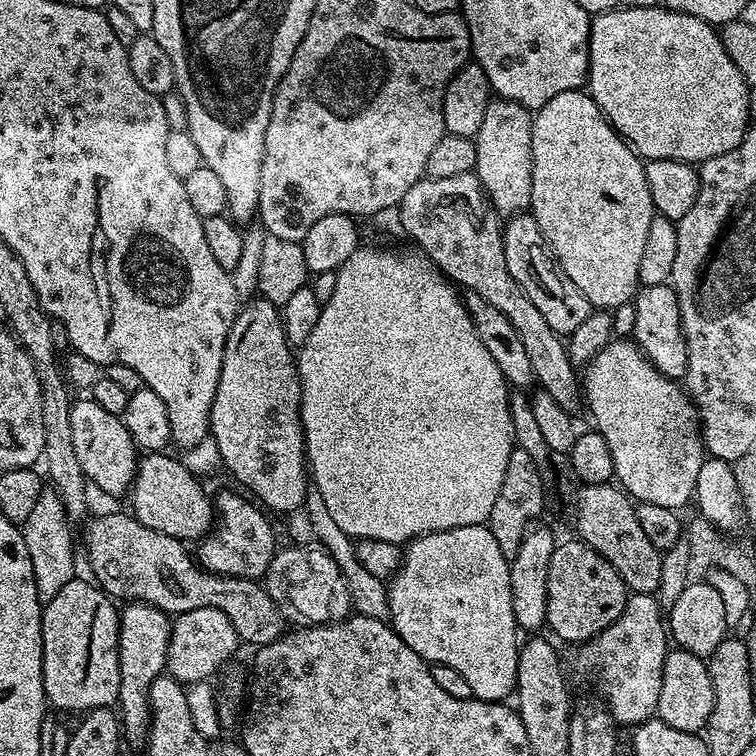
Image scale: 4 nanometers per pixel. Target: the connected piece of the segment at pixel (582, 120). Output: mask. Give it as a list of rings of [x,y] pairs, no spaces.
[[[587,91],[563,92],[550,98],[546,106],[535,109],[532,118],[530,215],[548,239],[548,247],[564,276],[570,278],[578,290],[582,290],[593,309],[616,309],[631,301],[641,287],[638,265],[654,215],[644,166],[645,161],[616,133]]]

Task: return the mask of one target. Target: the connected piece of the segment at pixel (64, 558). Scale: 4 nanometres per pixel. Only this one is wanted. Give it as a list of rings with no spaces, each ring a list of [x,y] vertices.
[[[45,490],[40,493],[30,518],[22,525],[26,550],[30,554],[30,566],[34,566],[34,582],[38,586],[38,598],[41,605],[50,602],[66,582],[70,582],[77,575],[76,552],[72,549],[73,521],[69,520],[60,496],[55,490]]]

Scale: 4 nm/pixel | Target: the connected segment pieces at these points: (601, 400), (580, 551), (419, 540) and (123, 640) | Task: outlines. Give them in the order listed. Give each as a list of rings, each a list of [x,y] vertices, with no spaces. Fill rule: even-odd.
[[[616,338],[583,369],[582,396],[586,401],[586,408],[592,411],[595,431],[600,432],[609,447],[619,487],[633,501],[683,509],[683,504],[695,497],[698,470],[702,470],[706,459],[700,418],[687,391],[677,381],[666,379],[644,357],[639,344],[628,338]]]
[[[578,538],[571,539],[565,544],[564,541],[557,543],[550,558],[550,578],[546,578],[546,624],[549,629],[552,627],[551,635],[557,641],[569,640],[570,643],[576,644],[575,646],[580,646],[592,640],[602,630],[606,630],[619,618],[630,593],[618,570],[614,570],[614,566],[610,566],[610,562],[602,558],[602,554],[598,554]]]
[[[487,523],[475,524],[474,526],[458,526],[450,530],[441,532],[431,532],[425,536],[417,536],[403,549],[402,559],[392,577],[387,581],[388,591],[388,617],[392,628],[418,654],[421,658],[428,661],[429,665],[441,664],[442,666],[451,666],[453,670],[458,670],[462,678],[470,685],[473,697],[477,700],[495,700],[504,702],[515,693],[516,690],[516,671],[518,670],[518,654],[520,653],[520,644],[516,619],[514,618],[514,602],[510,598],[510,570],[508,569],[509,560],[502,554],[502,549],[498,547],[498,541],[494,534],[488,529]]]
[[[128,602],[119,609],[118,666],[120,667],[120,699],[118,719],[122,736],[132,744],[143,745],[148,738],[152,723],[152,711],[148,705],[148,691],[156,676],[168,667],[168,643],[172,625],[168,613],[149,604]]]

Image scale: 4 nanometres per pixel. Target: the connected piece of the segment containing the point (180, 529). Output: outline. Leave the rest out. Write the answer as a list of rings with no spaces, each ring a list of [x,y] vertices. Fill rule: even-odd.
[[[148,454],[139,461],[130,485],[131,515],[142,526],[172,535],[183,542],[199,541],[209,535],[214,524],[214,504],[199,484],[197,473],[192,472],[179,459],[171,460],[168,454]]]

